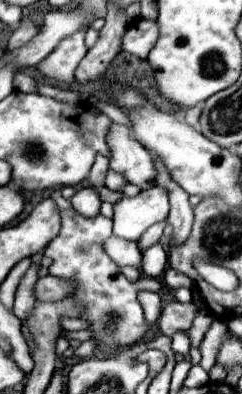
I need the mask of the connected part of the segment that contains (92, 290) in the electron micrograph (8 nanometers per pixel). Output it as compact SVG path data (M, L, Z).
M58 190L52 192L50 198L58 204L60 218L62 218L60 234L44 250L44 254L54 260L50 266L50 274L62 276L62 278L72 278L78 282L78 288L72 296L86 306L84 320L90 322L90 326L94 330L94 340L98 340L98 350L102 356L116 348L124 348L124 346L140 342L150 332L150 328L146 326L142 306L138 302L138 292L142 292L142 290L160 292L162 284L156 278L150 278L144 274L138 280L128 280L120 272L120 266L104 254L102 242L108 236L112 236L112 220L110 218L80 216L72 208L70 200L66 200Z

